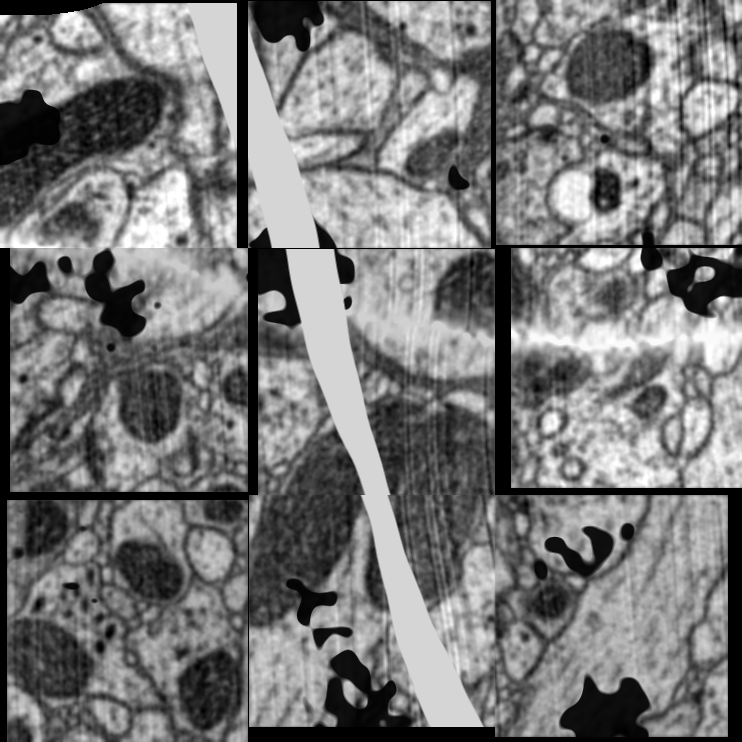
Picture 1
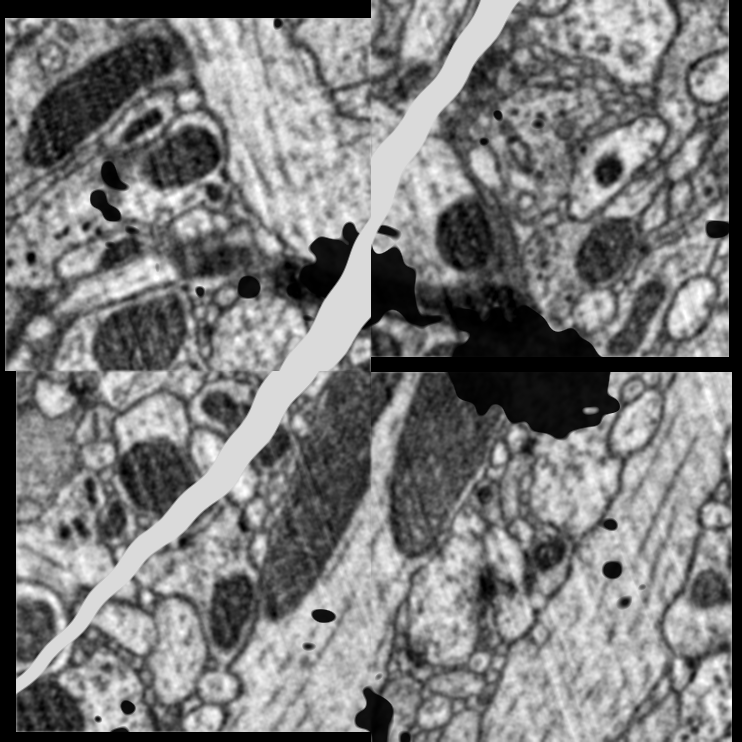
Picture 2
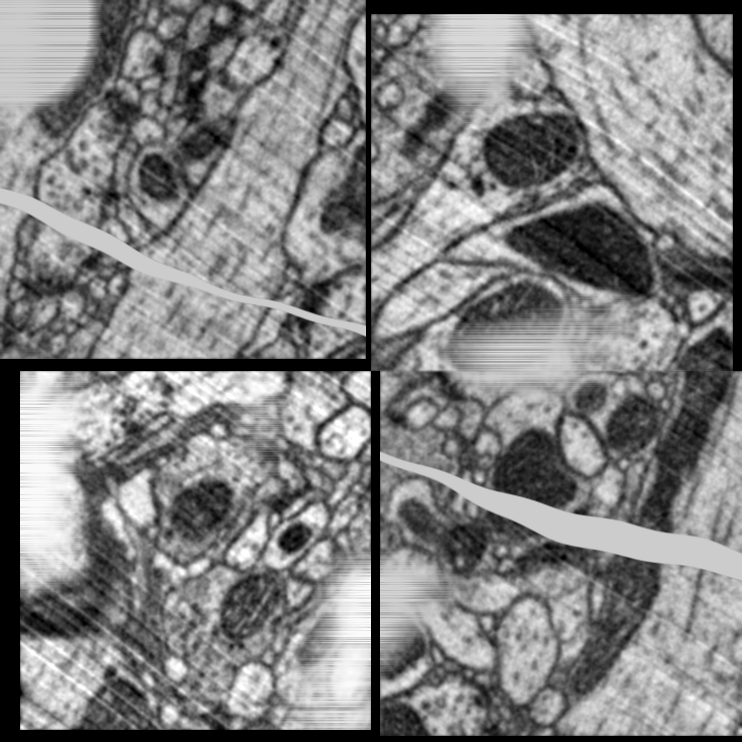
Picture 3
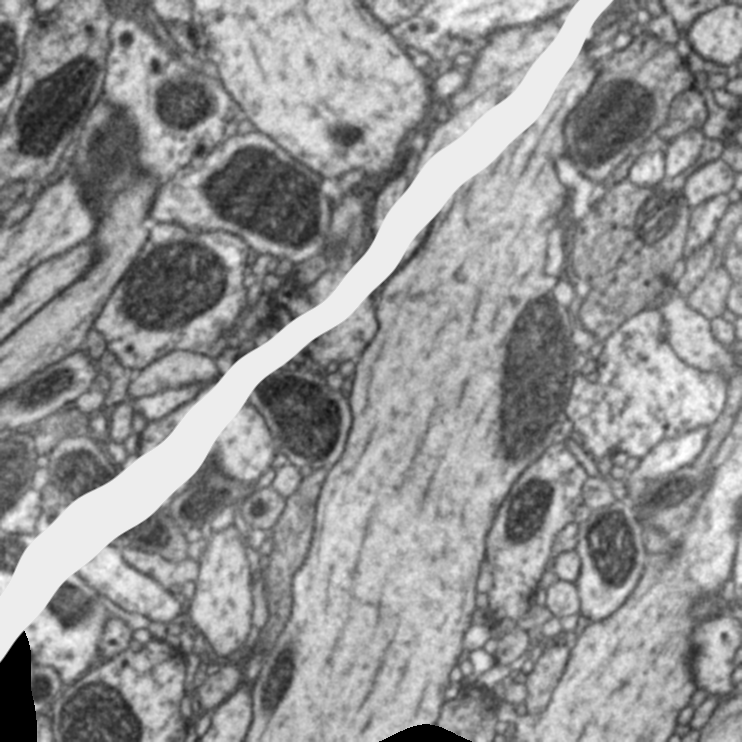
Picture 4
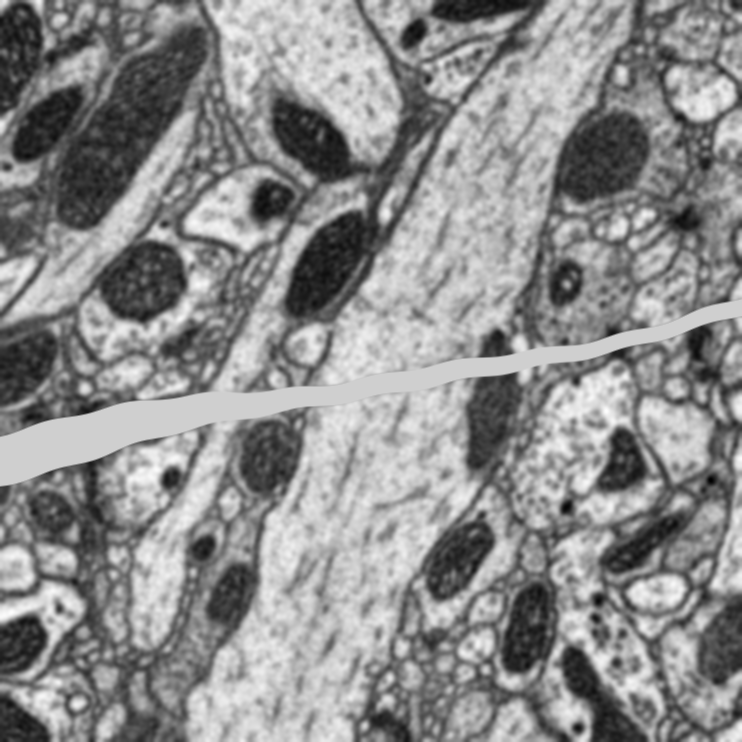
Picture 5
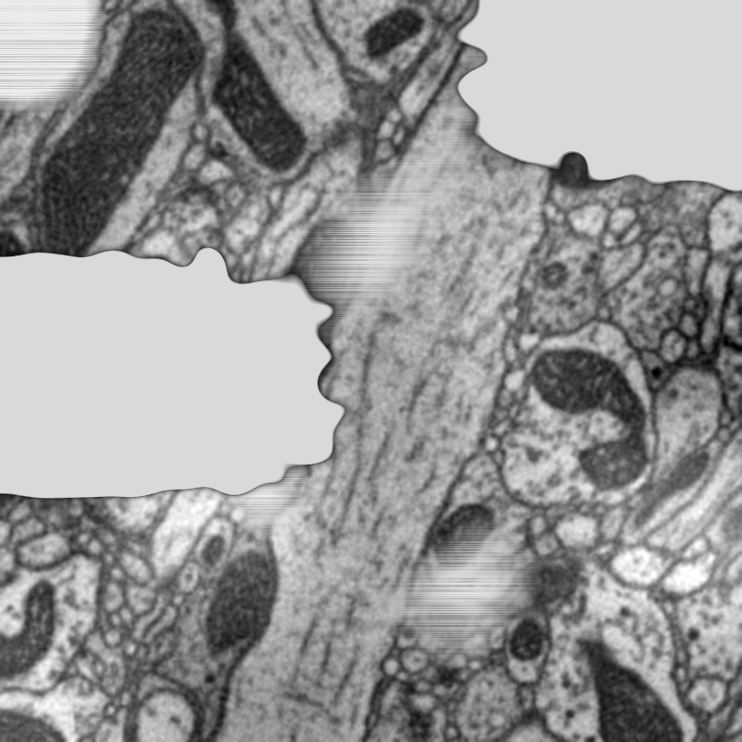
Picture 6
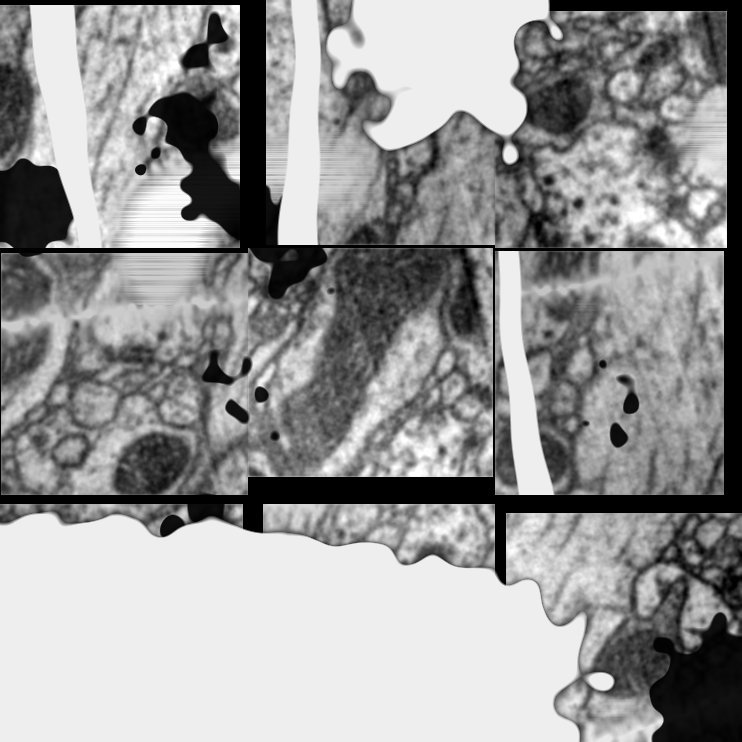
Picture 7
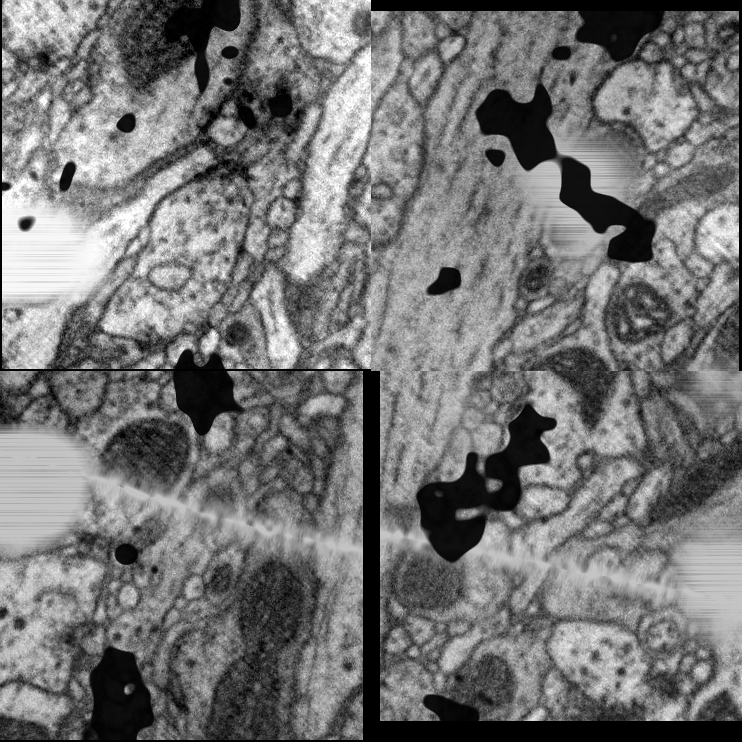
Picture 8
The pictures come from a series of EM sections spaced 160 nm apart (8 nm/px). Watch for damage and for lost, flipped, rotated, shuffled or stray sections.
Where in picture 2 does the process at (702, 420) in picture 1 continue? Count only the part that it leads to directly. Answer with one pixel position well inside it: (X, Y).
(634, 426)

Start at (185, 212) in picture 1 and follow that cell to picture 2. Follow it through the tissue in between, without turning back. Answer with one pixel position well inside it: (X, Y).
(181, 170)

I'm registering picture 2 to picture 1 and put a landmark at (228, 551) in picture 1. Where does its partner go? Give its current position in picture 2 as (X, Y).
(263, 479)

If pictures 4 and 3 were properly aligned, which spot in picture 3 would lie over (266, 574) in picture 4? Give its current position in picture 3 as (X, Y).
(572, 604)

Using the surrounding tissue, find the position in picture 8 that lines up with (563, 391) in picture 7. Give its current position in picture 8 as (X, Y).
(298, 387)

